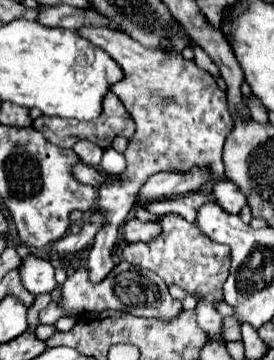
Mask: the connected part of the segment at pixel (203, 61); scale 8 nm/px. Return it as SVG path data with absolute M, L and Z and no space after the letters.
M193 47L193 53L195 53L195 63L199 65L199 67L203 67L207 73L211 73L215 79L219 77L219 69L217 69L217 65L211 61L211 57L203 51L203 49L199 49L199 47Z

